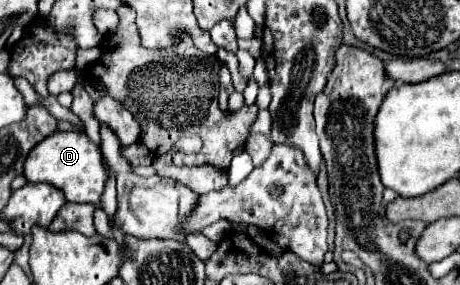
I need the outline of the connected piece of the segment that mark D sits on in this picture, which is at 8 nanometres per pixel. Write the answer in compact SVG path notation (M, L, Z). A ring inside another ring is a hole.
M67 131L67 133L53 133L41 143L37 143L23 167L23 177L29 183L49 183L63 191L65 201L69 203L93 203L101 201L101 193L107 181L107 173L103 169L103 155L99 145L95 145L85 133L81 131Z

